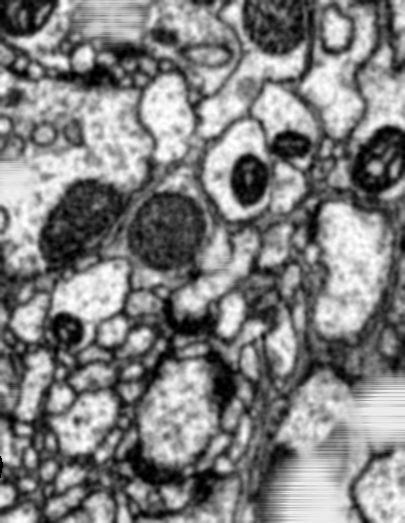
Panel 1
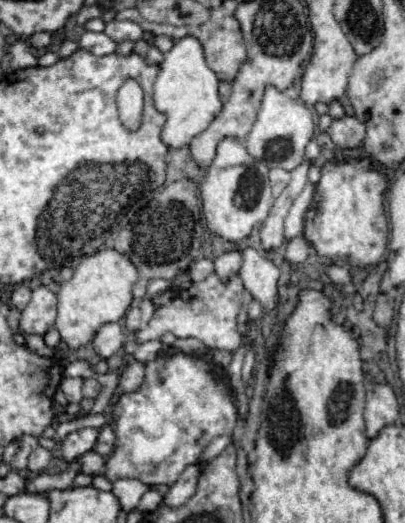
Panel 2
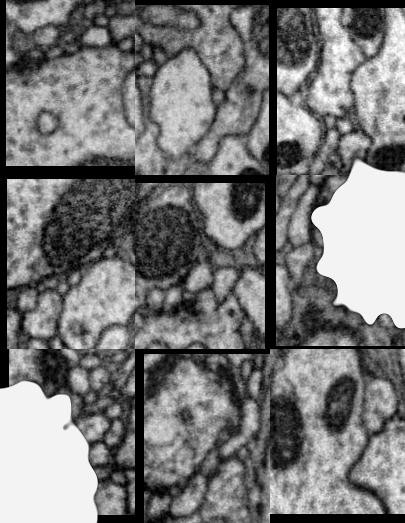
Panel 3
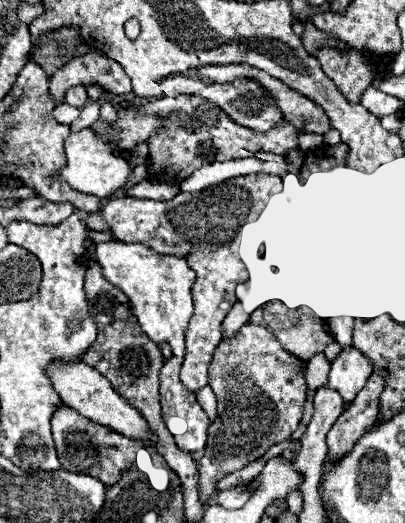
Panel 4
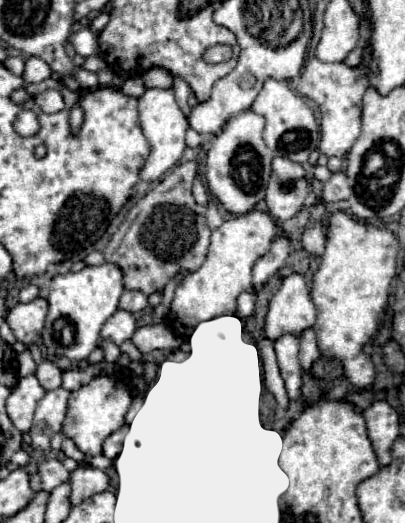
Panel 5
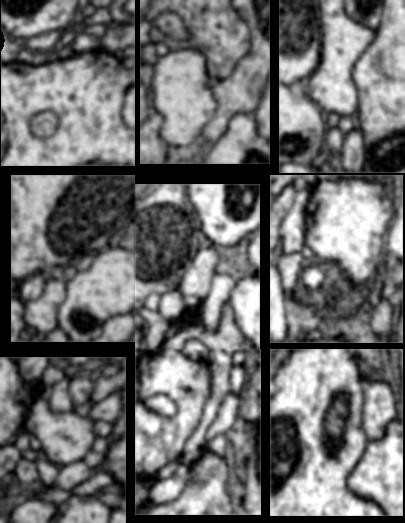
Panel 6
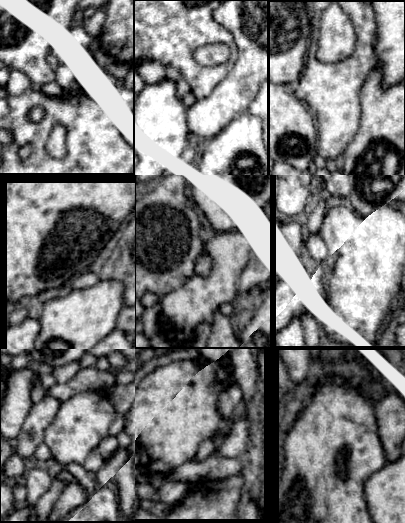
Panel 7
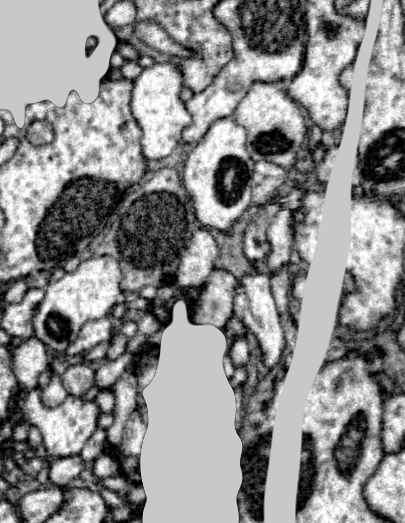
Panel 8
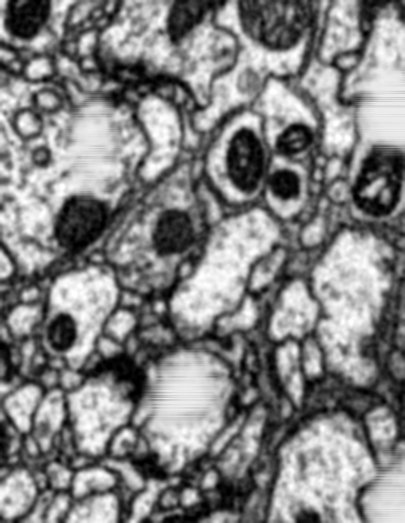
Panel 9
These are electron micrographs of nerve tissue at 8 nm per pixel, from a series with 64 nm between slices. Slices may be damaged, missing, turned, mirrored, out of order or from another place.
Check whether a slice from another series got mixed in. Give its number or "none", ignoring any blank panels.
4

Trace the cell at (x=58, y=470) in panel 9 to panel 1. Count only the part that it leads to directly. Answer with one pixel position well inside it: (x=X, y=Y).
(x=48, y=469)

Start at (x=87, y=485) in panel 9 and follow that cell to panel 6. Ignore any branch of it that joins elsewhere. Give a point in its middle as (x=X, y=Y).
(x=30, y=519)

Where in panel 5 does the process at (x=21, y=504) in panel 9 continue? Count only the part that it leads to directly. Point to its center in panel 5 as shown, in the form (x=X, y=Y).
(x=12, y=494)

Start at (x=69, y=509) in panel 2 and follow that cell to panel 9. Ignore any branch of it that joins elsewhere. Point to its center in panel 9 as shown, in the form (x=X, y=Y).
(x=92, y=522)

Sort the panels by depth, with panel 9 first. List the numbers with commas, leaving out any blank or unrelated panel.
9, 5, 7, 1, 8, 6, 3, 2

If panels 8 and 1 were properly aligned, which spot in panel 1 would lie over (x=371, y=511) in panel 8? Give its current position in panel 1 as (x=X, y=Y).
(x=359, y=510)

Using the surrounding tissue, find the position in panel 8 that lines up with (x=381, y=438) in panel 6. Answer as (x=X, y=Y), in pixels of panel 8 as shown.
(x=398, y=447)

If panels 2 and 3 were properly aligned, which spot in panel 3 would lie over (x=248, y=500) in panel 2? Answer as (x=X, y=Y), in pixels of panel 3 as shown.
(x=257, y=505)

